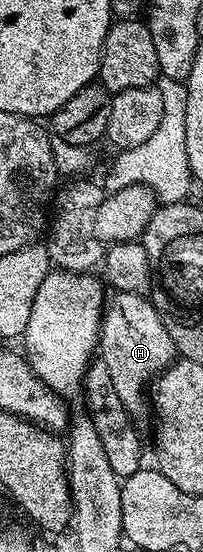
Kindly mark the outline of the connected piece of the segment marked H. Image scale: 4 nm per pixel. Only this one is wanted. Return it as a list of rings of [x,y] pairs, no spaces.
[[[119,293],[113,297],[102,315],[102,329],[98,335],[100,361],[108,368],[116,396],[120,396],[127,413],[132,419],[140,420],[148,414],[148,387],[175,361],[176,351],[168,328],[164,328],[160,310],[149,302],[149,297]]]

